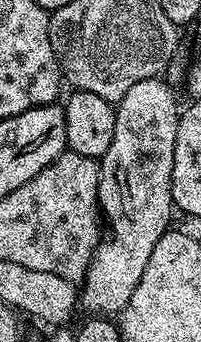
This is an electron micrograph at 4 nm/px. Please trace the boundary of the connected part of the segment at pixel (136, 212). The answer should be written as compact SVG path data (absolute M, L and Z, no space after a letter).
M160 77L139 80L139 84L127 88L127 92L116 103L115 140L111 140L111 148L99 160L101 175L97 185L99 210L107 219L107 233L98 242L93 252L89 271L85 273L83 285L79 290L79 306L82 311L90 310L93 316L120 315L136 285L139 284L147 260L155 249L155 244L170 229L169 222L175 215L173 204L173 165L175 164L175 136L179 106L173 99L174 87Z

